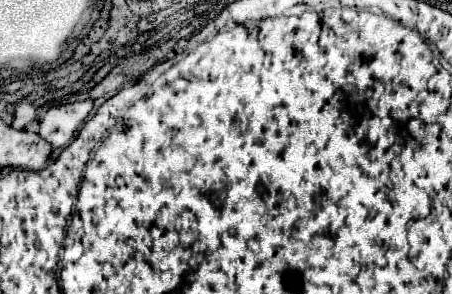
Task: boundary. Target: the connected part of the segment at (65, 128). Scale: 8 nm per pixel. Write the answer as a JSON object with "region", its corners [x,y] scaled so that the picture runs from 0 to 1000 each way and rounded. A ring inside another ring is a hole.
{"region":[[[186,340],[111,367],[88,415],[88,463],[106,476],[119,503],[150,497],[168,435],[195,401],[204,354],[204,340]]]}

